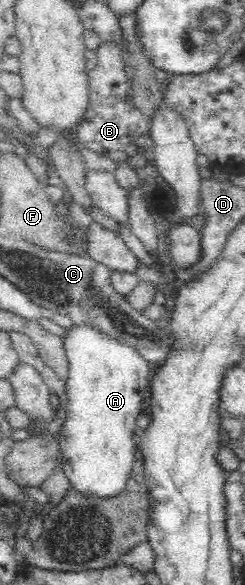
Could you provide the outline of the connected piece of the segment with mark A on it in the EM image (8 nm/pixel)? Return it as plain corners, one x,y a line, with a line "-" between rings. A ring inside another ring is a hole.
87,325
74,326
62,337
69,362
65,379
65,416
58,433
59,454
57,467
69,481
70,489
96,500
114,500
126,489
134,465
136,420
144,408
150,379
148,363
126,344
114,342
110,337

